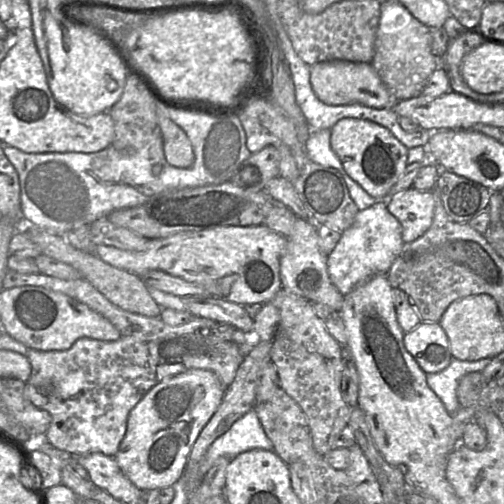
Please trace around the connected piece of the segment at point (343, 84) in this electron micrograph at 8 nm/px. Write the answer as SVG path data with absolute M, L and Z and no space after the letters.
M329 60L315 63L310 66L310 83L316 96L328 105L359 103L372 108L391 108L397 102L368 62Z

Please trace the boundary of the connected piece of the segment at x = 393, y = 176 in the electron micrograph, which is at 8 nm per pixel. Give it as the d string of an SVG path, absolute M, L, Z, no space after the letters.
M338 120L330 129L330 146L345 173L376 200L387 200L391 187L408 164L408 149L388 129L368 120Z

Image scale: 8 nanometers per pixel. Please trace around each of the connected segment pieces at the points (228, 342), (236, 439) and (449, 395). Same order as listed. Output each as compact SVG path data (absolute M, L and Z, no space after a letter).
M226 324L226 326L220 326L219 333L202 335L200 332L192 332L167 336L146 343L149 365L157 381L168 380L172 376L192 369L202 369L215 373L225 387L230 385L244 358L238 345L231 340L233 328L235 327Z
M251 409L211 444L201 461L200 474L204 477L219 457L233 458L253 449L273 450L273 445L266 436L255 411Z
M453 358L444 370L426 374L427 385L446 410L450 414L455 413L459 408L456 391L460 379L466 374L481 372L491 360L492 358L484 358L478 361L462 361Z

